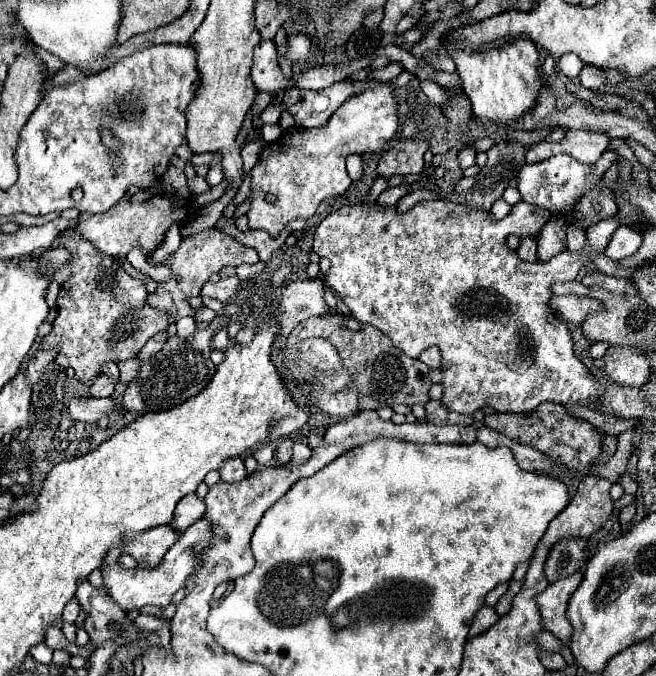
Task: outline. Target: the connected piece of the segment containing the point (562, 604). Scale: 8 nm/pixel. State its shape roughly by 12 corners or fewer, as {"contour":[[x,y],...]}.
{"contour":[[582,573],[548,585],[536,597],[546,631],[570,643],[568,599]]}

